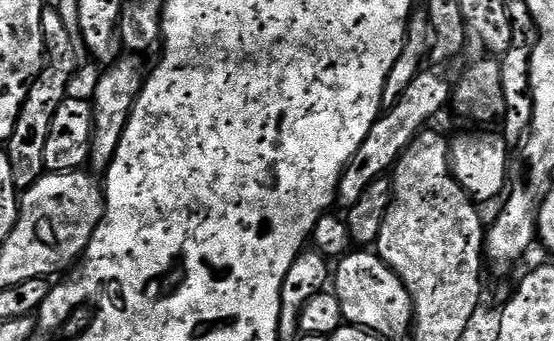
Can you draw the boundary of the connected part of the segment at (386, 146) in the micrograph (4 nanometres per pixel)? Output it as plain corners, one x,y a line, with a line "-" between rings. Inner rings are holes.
421,70
410,86
403,90
402,96
393,108
387,109
370,126
370,134
366,134
366,142
358,146
358,154
344,168
344,173
340,175
340,185
336,191
336,199
341,209
347,210
366,194
366,186
370,182
387,177
392,169
396,167
400,155
408,149
410,142
415,136
420,135
429,127
428,124
443,108
449,107
452,98
453,85
447,84
436,72

